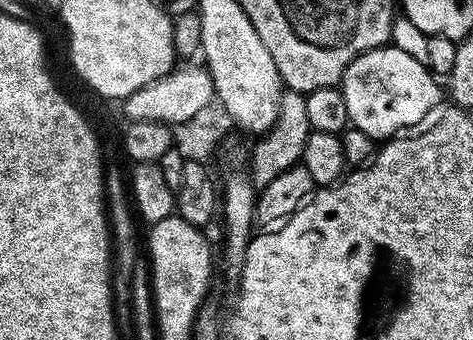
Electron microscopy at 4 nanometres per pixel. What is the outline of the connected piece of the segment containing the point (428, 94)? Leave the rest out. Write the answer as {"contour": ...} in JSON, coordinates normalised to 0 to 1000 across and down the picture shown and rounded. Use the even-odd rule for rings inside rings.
{"contour":[[[825,129],[767,153],[742,176],[742,188],[734,188],[734,212],[725,212],[717,262],[725,294],[734,294],[740,362],[791,412],[820,412],[867,376],[888,374],[909,344],[905,335],[932,300],[932,265],[937,276],[934,244],[930,253],[924,241],[930,238],[907,209],[905,194]]]}

